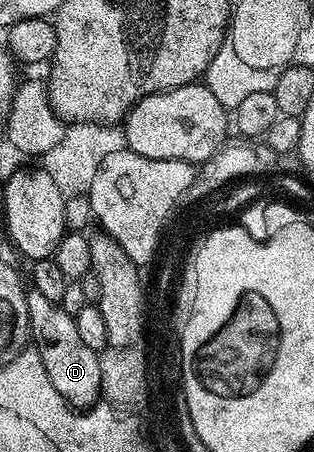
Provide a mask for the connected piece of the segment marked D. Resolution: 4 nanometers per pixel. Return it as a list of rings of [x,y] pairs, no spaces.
[[[27,288],[26,302],[30,316],[30,337],[33,348],[38,350],[44,363],[44,371],[48,371],[48,379],[52,379],[52,387],[60,391],[60,395],[75,410],[86,411],[99,404],[102,394],[100,373],[101,359],[99,354],[80,339],[80,331],[76,331],[74,315],[64,311],[59,302],[44,299],[40,291]]]

